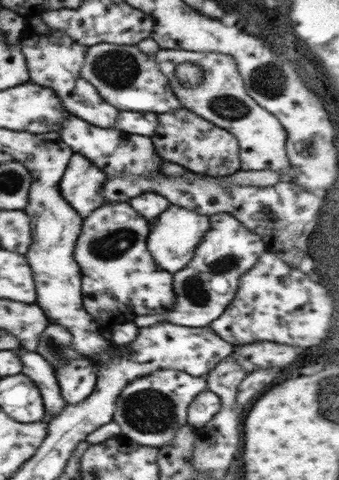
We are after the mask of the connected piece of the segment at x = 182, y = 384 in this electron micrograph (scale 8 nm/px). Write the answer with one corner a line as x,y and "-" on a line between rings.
158,370
138,377
122,389
115,402
112,420
120,425
120,436
142,446
167,445
177,430
187,424
187,408
194,398
207,389
207,380
186,372

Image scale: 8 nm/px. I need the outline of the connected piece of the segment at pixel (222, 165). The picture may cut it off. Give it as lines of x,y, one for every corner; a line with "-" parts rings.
184,107
158,115
158,126
149,138
162,161
178,164
194,173
223,177
241,170
236,137

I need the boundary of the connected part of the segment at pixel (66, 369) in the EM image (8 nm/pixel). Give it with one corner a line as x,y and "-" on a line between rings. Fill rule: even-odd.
81,355
81,358
67,362
54,370
66,405
78,404
92,394
97,383
97,373
88,357

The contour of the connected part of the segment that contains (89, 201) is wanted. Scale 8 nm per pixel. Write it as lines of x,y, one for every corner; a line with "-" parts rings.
75,153
68,162
58,188
64,200
74,207
82,218
100,208
106,198
100,196
100,190
106,182
106,174
96,168
84,156

